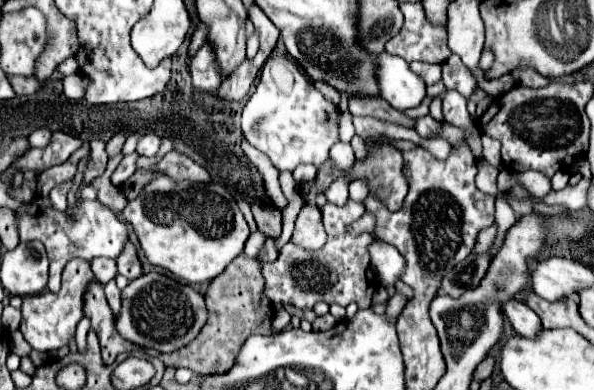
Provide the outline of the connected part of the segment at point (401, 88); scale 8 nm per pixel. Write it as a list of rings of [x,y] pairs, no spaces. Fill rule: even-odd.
[[[381,53],[377,55],[377,61],[379,61],[381,97],[397,111],[419,107],[427,97],[423,79],[415,75],[409,69],[409,65],[395,55]]]

